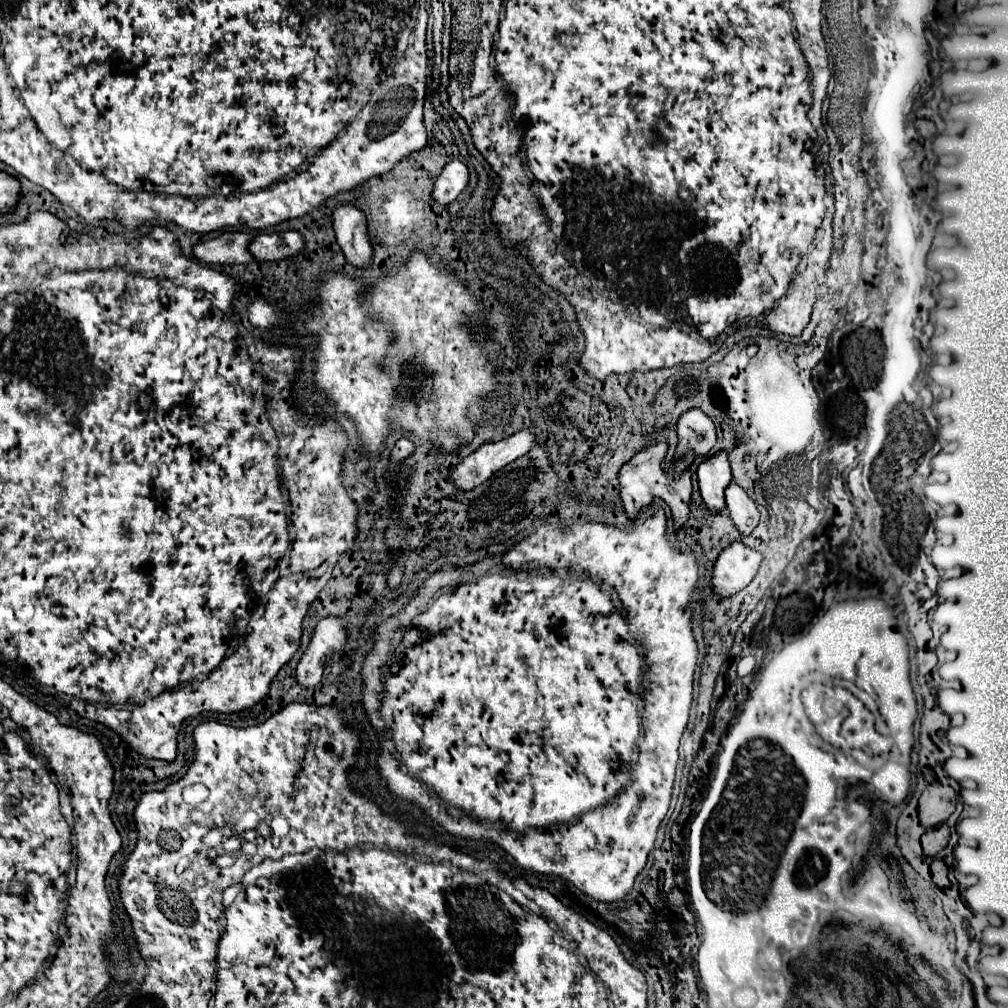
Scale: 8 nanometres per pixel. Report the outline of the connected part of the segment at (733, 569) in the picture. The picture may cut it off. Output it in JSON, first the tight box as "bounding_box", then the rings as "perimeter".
{"bounding_box":[712,539,762,597],"perimeter":[[[740,539],[728,545],[716,565],[714,565],[714,577],[712,585],[720,597],[730,597],[744,589],[758,573],[762,563],[760,551],[754,547],[748,547]]]}

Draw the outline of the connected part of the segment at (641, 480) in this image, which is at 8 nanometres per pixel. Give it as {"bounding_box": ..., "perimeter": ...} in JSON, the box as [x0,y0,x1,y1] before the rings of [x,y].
{"bounding_box":[618,441,692,529],"perimeter":[[[662,441],[662,443],[656,443],[656,445],[650,445],[642,451],[638,451],[628,463],[622,465],[620,473],[618,473],[618,483],[620,483],[620,497],[622,497],[622,503],[624,503],[624,509],[626,509],[626,515],[628,517],[636,517],[636,513],[644,507],[644,505],[650,505],[654,497],[660,497],[664,499],[670,509],[672,509],[672,515],[674,515],[674,521],[676,521],[676,529],[682,527],[688,519],[688,505],[690,505],[690,493],[692,493],[692,483],[690,483],[690,471],[684,469],[678,477],[670,477],[670,473],[664,471],[664,457],[666,457],[666,451],[668,451],[668,443]]]}

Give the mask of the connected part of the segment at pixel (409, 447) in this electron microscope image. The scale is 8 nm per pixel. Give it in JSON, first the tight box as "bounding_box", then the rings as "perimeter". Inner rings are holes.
{"bounding_box":[390,437,414,463],"perimeter":[[[402,437],[402,439],[398,439],[398,441],[396,441],[396,445],[394,445],[394,449],[392,449],[390,459],[392,459],[394,463],[404,461],[412,451],[414,451],[414,443],[412,443],[412,441],[408,441],[406,437]]]}

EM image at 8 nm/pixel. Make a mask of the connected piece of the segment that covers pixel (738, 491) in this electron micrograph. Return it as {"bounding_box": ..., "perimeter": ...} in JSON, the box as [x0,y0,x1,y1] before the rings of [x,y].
{"bounding_box":[726,481,760,535],"perimeter":[[[734,481],[726,489],[726,507],[730,511],[734,525],[740,529],[740,533],[750,535],[760,521],[760,511],[756,503],[748,497],[748,493]]]}

